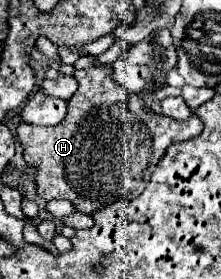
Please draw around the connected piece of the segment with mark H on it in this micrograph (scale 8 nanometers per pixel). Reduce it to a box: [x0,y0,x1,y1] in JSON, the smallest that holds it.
[16,65,204,215]

